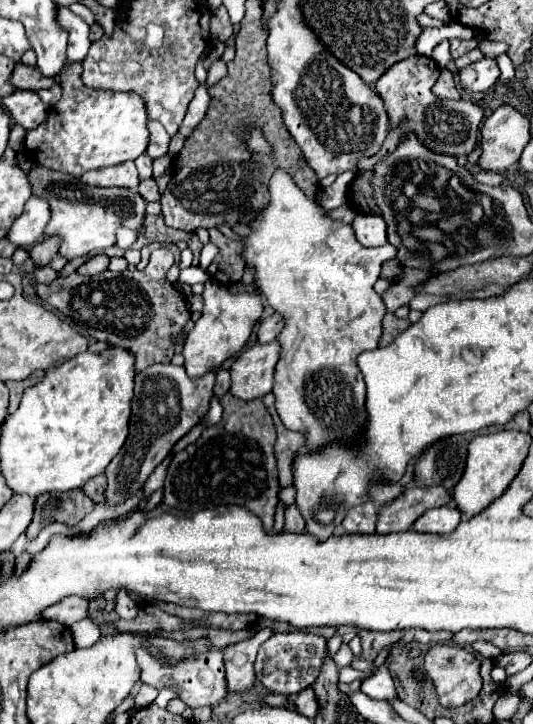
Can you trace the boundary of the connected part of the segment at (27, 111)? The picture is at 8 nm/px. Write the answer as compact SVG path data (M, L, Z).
M15 90L1 102L3 102L3 108L11 114L11 118L25 130L37 128L47 118L47 112L49 112L49 108L31 90Z

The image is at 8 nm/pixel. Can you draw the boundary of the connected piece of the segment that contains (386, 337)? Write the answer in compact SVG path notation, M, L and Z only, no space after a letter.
M387 314L383 318L383 334L381 334L381 340L379 340L379 346L387 346L391 344L391 340L401 334L411 322L409 320L399 320L395 314Z

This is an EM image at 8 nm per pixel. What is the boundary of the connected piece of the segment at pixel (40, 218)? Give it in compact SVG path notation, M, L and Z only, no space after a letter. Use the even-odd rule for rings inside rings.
M31 196L25 204L23 214L15 220L11 230L7 232L7 238L19 248L33 246L37 240L41 240L49 218L51 218L49 204L43 198Z

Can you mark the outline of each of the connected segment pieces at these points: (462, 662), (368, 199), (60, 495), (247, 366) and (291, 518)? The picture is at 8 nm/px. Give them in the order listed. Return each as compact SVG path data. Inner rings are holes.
M435 644L431 646L431 650L425 654L425 670L429 674L429 678L433 680L437 694L439 694L439 702L445 708L459 708L471 700L475 700L475 696L479 696L483 680L481 680L480 672L481 662L479 658L475 658L475 654L467 652L465 648L459 646L443 646L443 644Z
M365 170L359 178L355 178L351 182L351 186L347 190L347 204L359 214L377 214L377 216L381 216L379 206L373 200L371 174L373 174L373 170Z
M81 490L41 494L35 502L33 522L29 524L25 536L33 540L47 524L53 522L77 524L91 510L93 510L93 502Z
M255 344L241 352L231 364L229 392L239 400L263 398L273 388L275 364L279 358L279 344Z
M295 504L285 510L285 532L295 532L295 534L305 532L305 520L301 512L295 508Z

